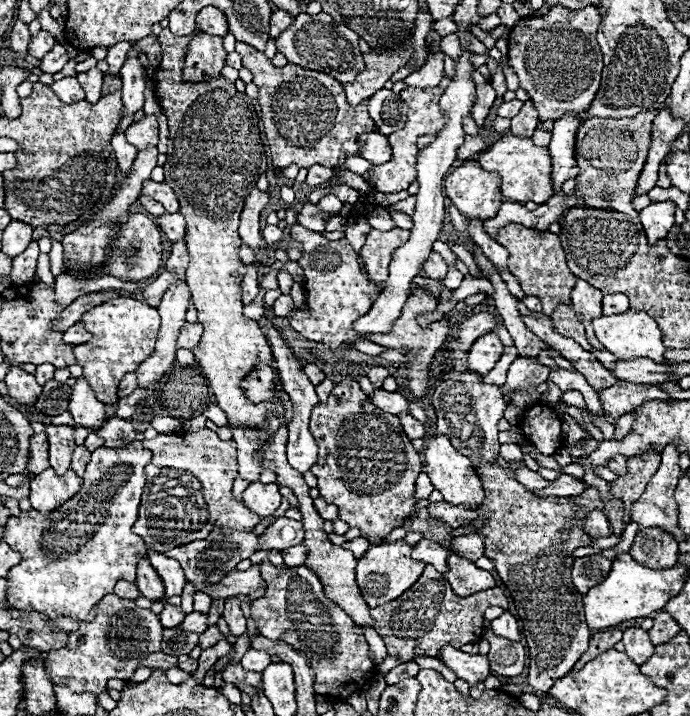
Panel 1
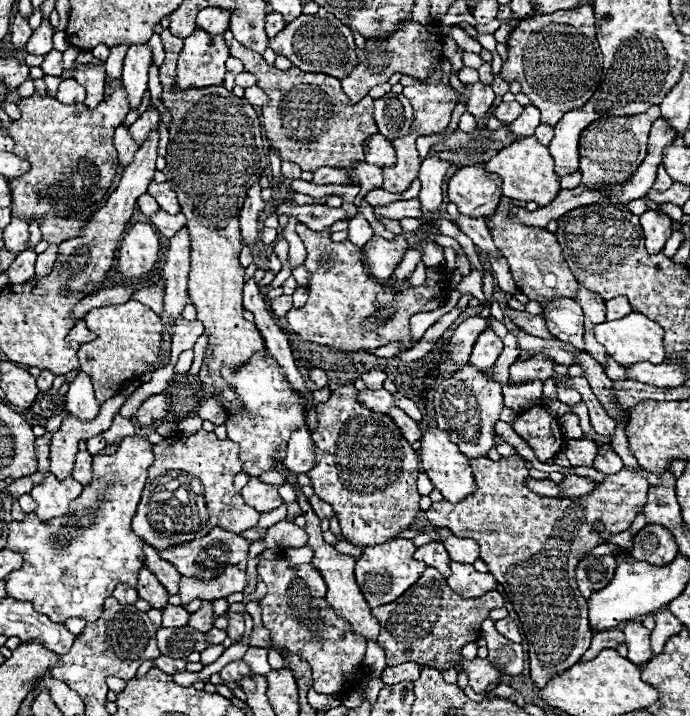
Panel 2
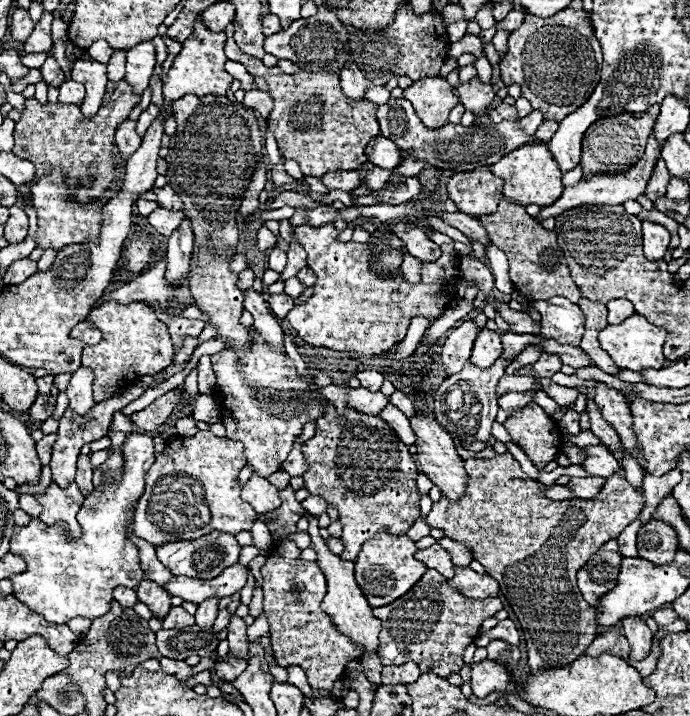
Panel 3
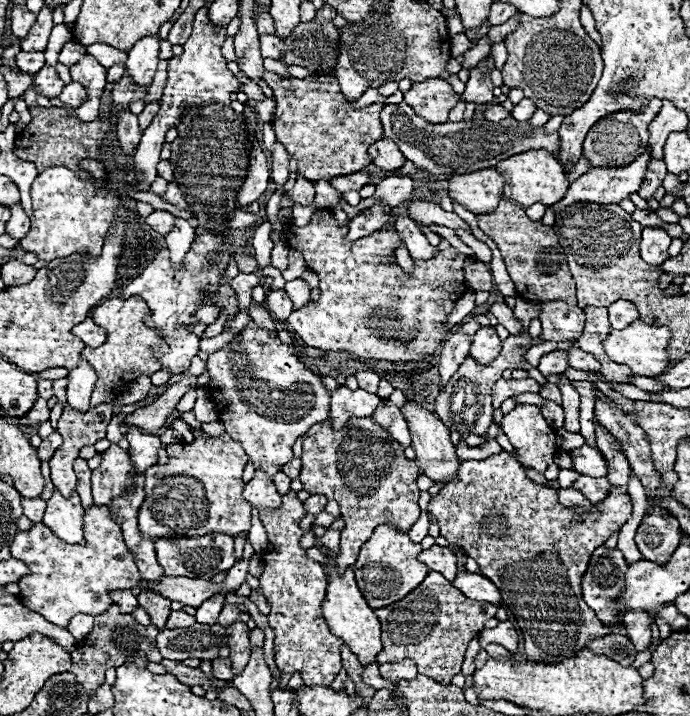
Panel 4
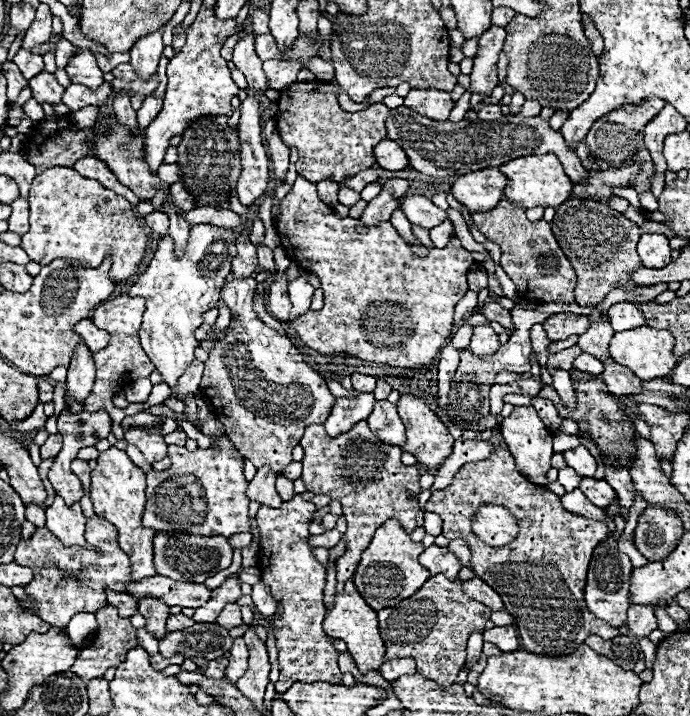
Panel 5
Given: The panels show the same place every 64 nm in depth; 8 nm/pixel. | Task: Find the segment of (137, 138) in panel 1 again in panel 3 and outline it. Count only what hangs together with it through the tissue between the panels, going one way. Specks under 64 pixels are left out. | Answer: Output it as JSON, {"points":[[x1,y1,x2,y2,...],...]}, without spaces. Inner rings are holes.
{"points":[[150,104,150,106,140,114,140,118,138,118,138,122,136,122,138,136,144,136,144,134,146,134,146,128,148,128,156,118,158,118,158,106]]}

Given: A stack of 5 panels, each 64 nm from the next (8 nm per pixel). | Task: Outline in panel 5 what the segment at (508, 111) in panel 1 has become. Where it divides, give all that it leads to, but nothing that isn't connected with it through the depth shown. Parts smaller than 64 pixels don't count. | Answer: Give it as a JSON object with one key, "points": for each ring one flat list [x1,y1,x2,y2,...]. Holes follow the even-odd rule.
{"points":[[490,104,490,106,484,106,484,108,478,112,478,116,480,116,482,120,498,120,498,118,502,118,502,110,500,110,498,104]]}

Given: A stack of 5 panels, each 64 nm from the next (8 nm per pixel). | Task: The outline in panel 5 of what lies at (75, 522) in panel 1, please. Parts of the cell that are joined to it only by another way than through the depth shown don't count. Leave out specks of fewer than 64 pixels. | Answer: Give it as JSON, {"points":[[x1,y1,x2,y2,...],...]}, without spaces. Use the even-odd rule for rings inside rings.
{"points":[[128,428,124,438,144,454,148,464,154,464,156,460,162,460,168,456,166,454,168,444,164,442,164,438,160,434,150,434,150,432,140,430,140,428],[94,514,86,522,86,542,94,548,66,548,56,536,52,536,48,528,36,528,32,538,20,538,20,542,16,544,14,560,22,566,32,568,34,572,34,580,30,584,24,584,24,590,28,598,34,600,38,610,36,614,52,626,66,628,70,618,80,612,96,614,106,606,106,588,126,590,126,584,134,580,130,558,118,546,118,530,112,528,108,520]]}

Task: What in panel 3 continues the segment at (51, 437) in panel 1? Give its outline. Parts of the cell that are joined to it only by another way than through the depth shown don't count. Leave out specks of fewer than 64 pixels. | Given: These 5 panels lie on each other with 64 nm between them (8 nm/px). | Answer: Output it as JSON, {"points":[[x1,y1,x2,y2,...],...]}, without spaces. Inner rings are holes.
{"points":[[140,376,136,382,138,382,138,384,144,384,144,388,142,388,142,386,130,386,126,392,116,394,114,398,96,404,94,410,92,410,88,416,78,416,78,414,72,412,70,408,64,412,64,416,60,418,60,428,58,428,58,432,56,432,58,438,56,438,54,446,52,446,52,460,50,460,52,480,54,480,58,486,64,488,66,484,70,484,70,482,74,480,74,474,76,474,76,458,78,458,78,454,80,454,82,444,88,444,88,442,92,442,92,440,98,440,98,438,106,436,114,412,120,412,120,410,122,410,124,406,128,406,132,400,140,398,142,392,152,384,152,376]]}

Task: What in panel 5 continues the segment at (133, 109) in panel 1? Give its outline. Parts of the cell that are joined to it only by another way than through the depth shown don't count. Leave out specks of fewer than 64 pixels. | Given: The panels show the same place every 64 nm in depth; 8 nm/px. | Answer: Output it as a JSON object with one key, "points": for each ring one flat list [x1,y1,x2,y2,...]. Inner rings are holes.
{"points":[[162,28,154,34,142,36,132,48,130,48,130,66,134,68,136,76,142,80,148,80,148,76,156,74,158,58,162,56,164,42,162,42]]}

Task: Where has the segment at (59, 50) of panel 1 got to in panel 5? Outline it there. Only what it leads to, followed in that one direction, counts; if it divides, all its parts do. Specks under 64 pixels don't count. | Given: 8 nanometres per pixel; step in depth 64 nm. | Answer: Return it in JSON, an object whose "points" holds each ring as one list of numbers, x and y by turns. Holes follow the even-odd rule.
{"points":[[40,72,34,78,30,78,30,88,32,96,38,102,48,102,48,104,62,102,62,92,66,90,62,84,58,84,56,76,50,72]]}

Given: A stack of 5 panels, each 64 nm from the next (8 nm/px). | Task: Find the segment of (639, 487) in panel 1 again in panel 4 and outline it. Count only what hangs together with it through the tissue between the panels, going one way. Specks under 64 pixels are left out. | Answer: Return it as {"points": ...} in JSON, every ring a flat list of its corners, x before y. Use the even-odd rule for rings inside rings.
{"points":[[508,452,492,454,486,460,462,462,458,470,458,480,446,484,428,504,428,516,430,520,438,522,440,534,450,544,462,546,466,554,478,562,482,574,490,578,504,594,502,600,504,604,508,604,510,612,518,620,516,624,524,636,526,656,532,662,562,662,566,658,574,658,588,640,612,632,612,628,602,624,596,618,594,610,588,608,588,604,582,600,580,580,586,572,594,548,602,546,614,532,618,532,626,524,630,514,632,498,628,492,622,492,620,486,612,486,610,496,606,496,602,504,594,504,592,512,586,512,584,508,562,506,556,498,556,490,532,482,524,474,522,464],[494,514,506,516,506,532,502,532,500,536,490,536,482,532,484,518]]}

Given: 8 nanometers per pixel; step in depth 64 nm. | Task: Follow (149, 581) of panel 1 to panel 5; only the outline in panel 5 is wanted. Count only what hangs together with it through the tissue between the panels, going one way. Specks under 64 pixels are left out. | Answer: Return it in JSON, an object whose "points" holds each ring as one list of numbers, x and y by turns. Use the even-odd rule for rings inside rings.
{"points":[[142,598,138,600,138,612,146,616,146,630,150,630,156,638,162,638,166,634,166,620,170,616,168,604,154,598]]}

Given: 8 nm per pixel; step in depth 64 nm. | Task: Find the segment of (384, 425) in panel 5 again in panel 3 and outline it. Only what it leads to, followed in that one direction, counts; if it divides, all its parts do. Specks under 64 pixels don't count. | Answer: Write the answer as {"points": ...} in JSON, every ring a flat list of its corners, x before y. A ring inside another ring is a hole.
{"points":[[388,404,378,416,382,416,394,430,396,430,396,434,402,438,402,442,404,444,414,444,416,442,416,436,414,436,414,432,412,432,412,428,410,428,410,418,408,416,404,416,396,406,392,406,392,404]]}

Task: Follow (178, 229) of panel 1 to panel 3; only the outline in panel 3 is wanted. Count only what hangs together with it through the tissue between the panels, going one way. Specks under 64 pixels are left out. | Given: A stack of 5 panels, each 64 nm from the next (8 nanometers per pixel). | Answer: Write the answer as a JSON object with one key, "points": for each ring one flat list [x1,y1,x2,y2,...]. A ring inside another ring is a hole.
{"points":[[156,208,150,216,148,222,162,234,162,236,170,236,174,232,174,228,178,228,178,224,184,220,186,216,182,212,170,212,164,208]]}

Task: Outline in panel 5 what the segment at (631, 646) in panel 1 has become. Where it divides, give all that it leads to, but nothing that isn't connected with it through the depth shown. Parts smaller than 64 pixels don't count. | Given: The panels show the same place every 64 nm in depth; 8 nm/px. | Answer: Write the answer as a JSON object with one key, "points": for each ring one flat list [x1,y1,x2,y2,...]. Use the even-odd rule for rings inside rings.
{"points":[[634,604,634,606,630,606,630,608,628,608,626,626,628,626,628,630,632,632,632,636,634,636,636,640,640,640,640,638,648,638,650,632,658,628,652,606,642,606,642,604]]}

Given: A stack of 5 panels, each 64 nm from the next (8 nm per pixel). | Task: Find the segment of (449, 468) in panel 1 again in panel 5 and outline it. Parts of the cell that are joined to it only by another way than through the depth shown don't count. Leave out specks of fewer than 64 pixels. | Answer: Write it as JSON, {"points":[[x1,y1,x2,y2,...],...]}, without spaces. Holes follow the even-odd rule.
{"points":[[402,396,398,402,398,412,406,426,406,444,402,446,402,450,412,452,416,456,418,464,422,464,422,468,430,470,432,474,438,474,440,466,452,454,452,446,454,446,454,438,450,436,448,428,440,422,436,412,426,406,424,400,414,398,414,396]]}

